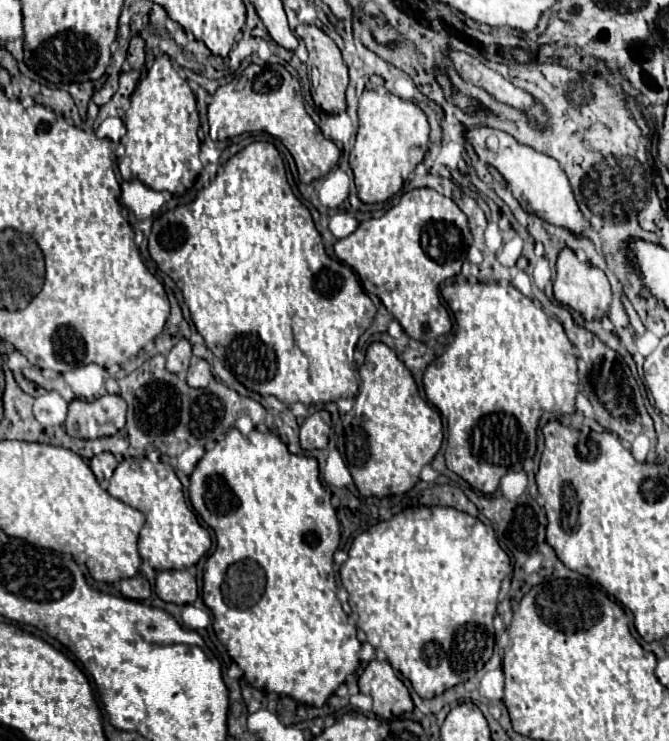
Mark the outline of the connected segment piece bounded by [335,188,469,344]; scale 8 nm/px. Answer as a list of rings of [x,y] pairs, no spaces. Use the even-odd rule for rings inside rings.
[[[417,188],[405,192],[401,196],[401,202],[393,206],[389,212],[385,212],[381,218],[361,222],[353,234],[337,240],[335,256],[355,270],[365,292],[381,298],[383,306],[393,314],[395,320],[399,320],[407,336],[427,344],[451,330],[449,312],[439,298],[439,284],[449,276],[459,274],[461,264],[465,262],[469,248],[463,236],[465,230],[467,230],[467,216],[459,210],[459,206],[451,198],[445,198],[433,188]]]

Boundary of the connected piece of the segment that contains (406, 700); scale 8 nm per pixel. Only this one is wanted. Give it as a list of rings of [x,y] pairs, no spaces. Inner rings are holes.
[[[371,660],[359,676],[361,694],[371,696],[373,712],[379,718],[391,720],[413,710],[409,690],[399,680],[387,660]]]

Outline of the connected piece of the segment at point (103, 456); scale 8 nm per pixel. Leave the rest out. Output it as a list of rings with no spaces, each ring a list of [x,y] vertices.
[[[103,452],[93,456],[89,461],[89,466],[98,481],[110,479],[118,462],[109,452]]]

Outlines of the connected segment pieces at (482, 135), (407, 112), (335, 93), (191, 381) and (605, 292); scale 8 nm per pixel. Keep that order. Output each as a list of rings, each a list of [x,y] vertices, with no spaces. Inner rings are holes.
[[[469,128],[467,138],[471,140],[479,158],[489,166],[495,166],[503,174],[513,196],[517,198],[517,202],[523,206],[525,212],[537,214],[539,218],[545,218],[555,226],[569,228],[575,234],[583,234],[589,228],[585,216],[581,214],[581,210],[577,210],[577,202],[573,198],[569,180],[565,178],[561,166],[557,166],[557,160],[545,154],[537,154],[537,150],[523,146],[509,134],[493,128]]]
[[[365,90],[359,98],[359,110],[357,112],[359,112],[357,142],[355,142],[351,156],[349,156],[349,166],[351,166],[353,176],[355,176],[357,194],[367,204],[385,202],[403,188],[409,174],[415,170],[415,166],[423,160],[425,152],[429,150],[429,122],[427,122],[425,112],[415,102],[401,100],[399,96],[395,96],[391,92],[379,94],[375,90]]]
[[[297,26],[295,34],[305,40],[309,60],[319,70],[319,86],[311,92],[315,106],[325,112],[345,110],[345,88],[349,84],[347,66],[337,44],[317,26]]]
[[[203,358],[193,360],[193,364],[187,370],[187,384],[193,388],[205,388],[211,380],[213,380],[213,372],[211,372],[211,366],[207,364],[207,360],[203,360]]]
[[[563,248],[559,252],[555,270],[557,272],[555,272],[555,280],[553,280],[553,292],[561,304],[577,310],[585,320],[595,320],[595,318],[601,320],[607,314],[609,304],[611,304],[611,286],[609,286],[609,280],[603,270],[599,270],[591,264],[579,262],[571,248]]]

